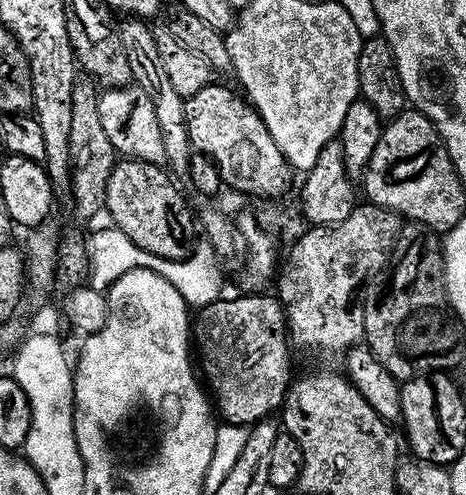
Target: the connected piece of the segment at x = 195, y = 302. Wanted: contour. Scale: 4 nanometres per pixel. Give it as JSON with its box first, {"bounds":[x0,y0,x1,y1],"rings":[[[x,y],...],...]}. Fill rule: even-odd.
{"bounds":[87,226,216,309],"rings":[[[106,226],[107,229],[97,230],[91,237],[88,236],[87,242],[87,259],[88,272],[87,281],[90,288],[99,292],[104,292],[121,277],[133,269],[149,269],[168,279],[169,283],[180,291],[182,298],[185,299],[187,305],[193,309],[200,309],[215,301],[216,297],[207,297],[203,301],[203,297],[199,297],[199,293],[195,293],[195,289],[203,289],[203,285],[195,285],[195,273],[199,273],[199,266],[196,260],[184,259],[181,261],[169,260],[165,257],[151,255],[147,251],[143,251],[137,247],[135,243],[120,229],[114,226]]]}

